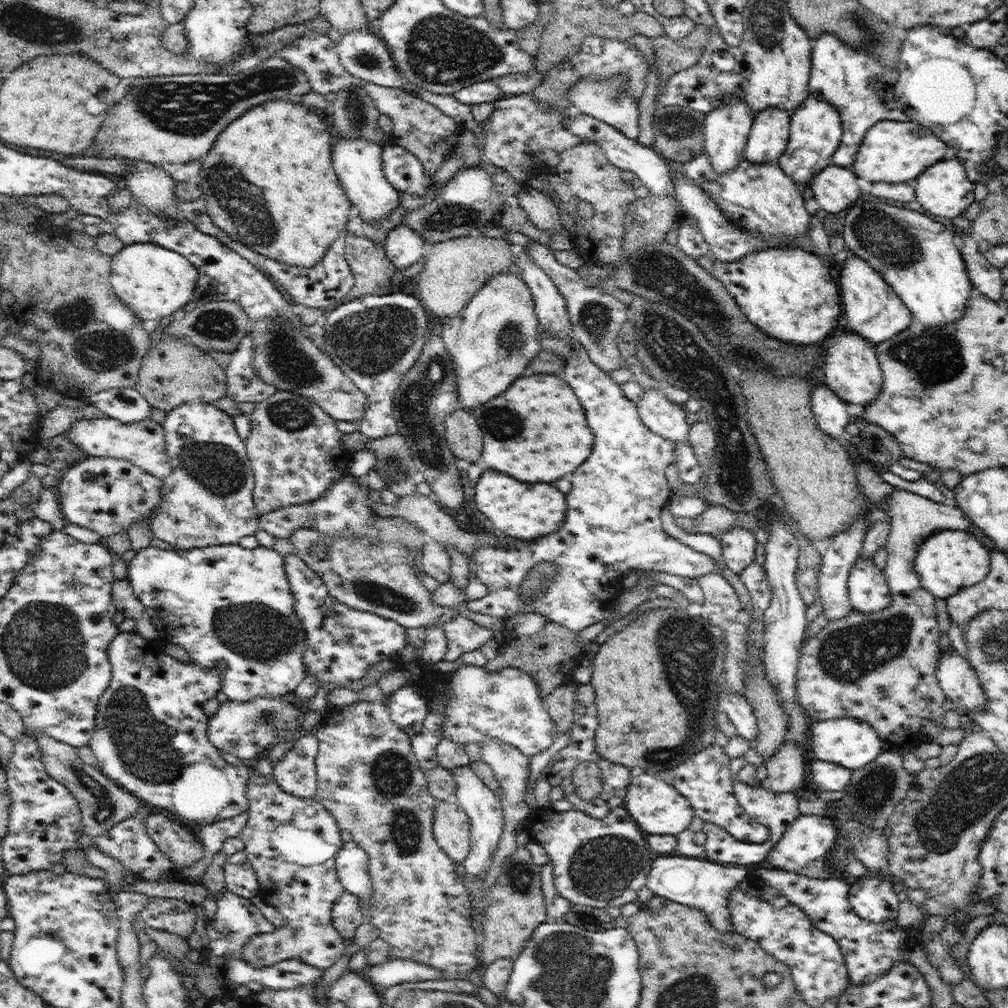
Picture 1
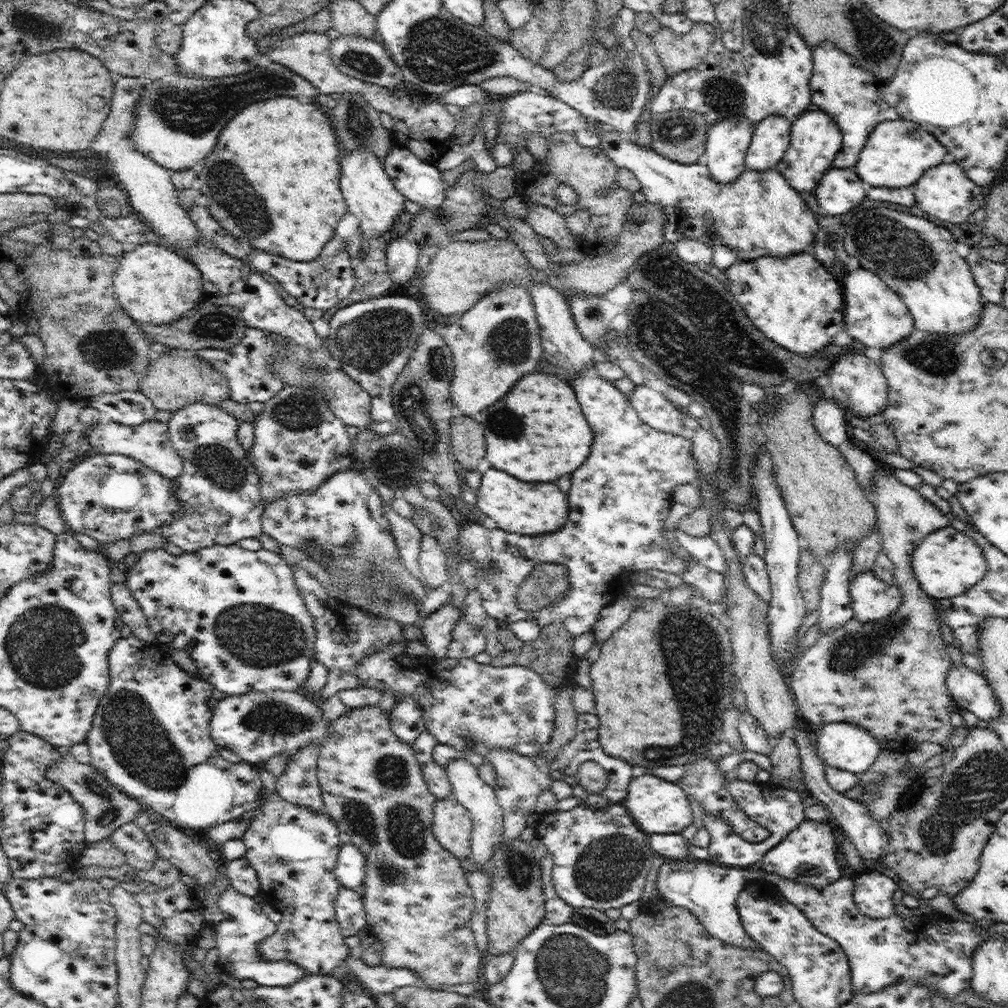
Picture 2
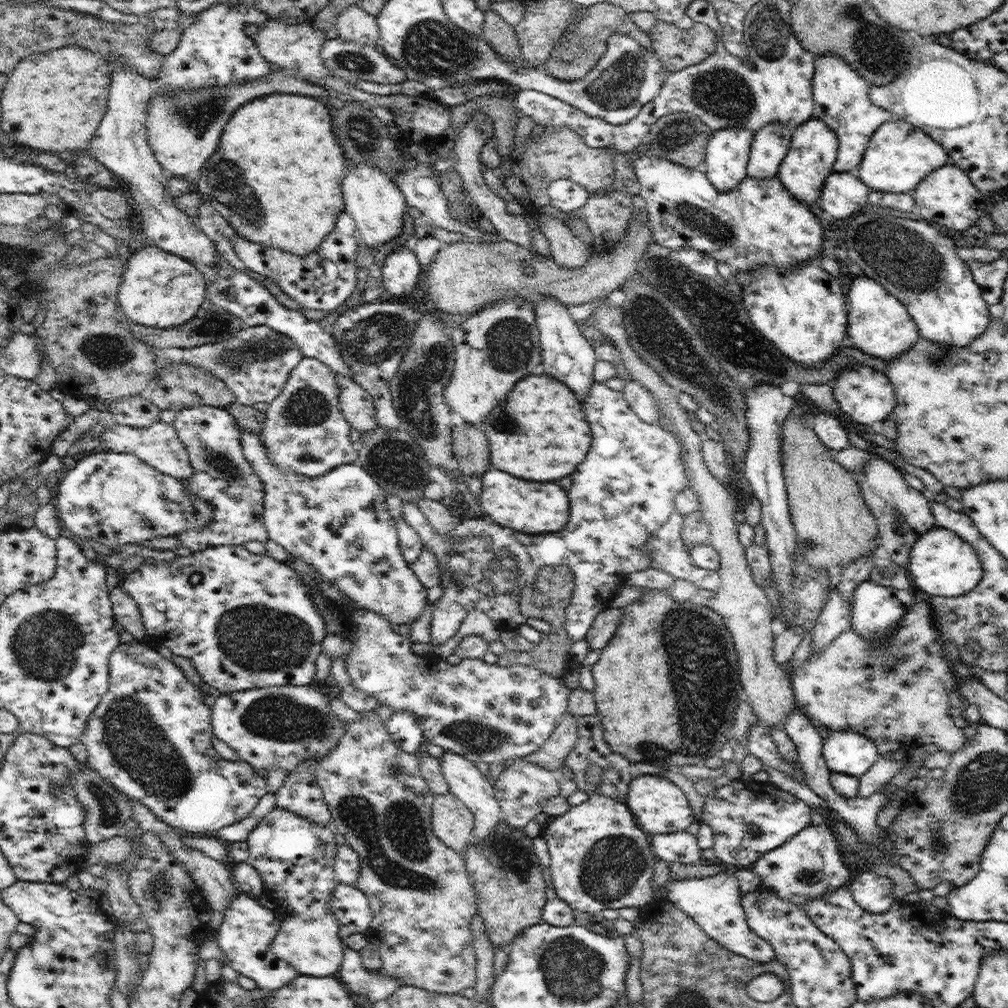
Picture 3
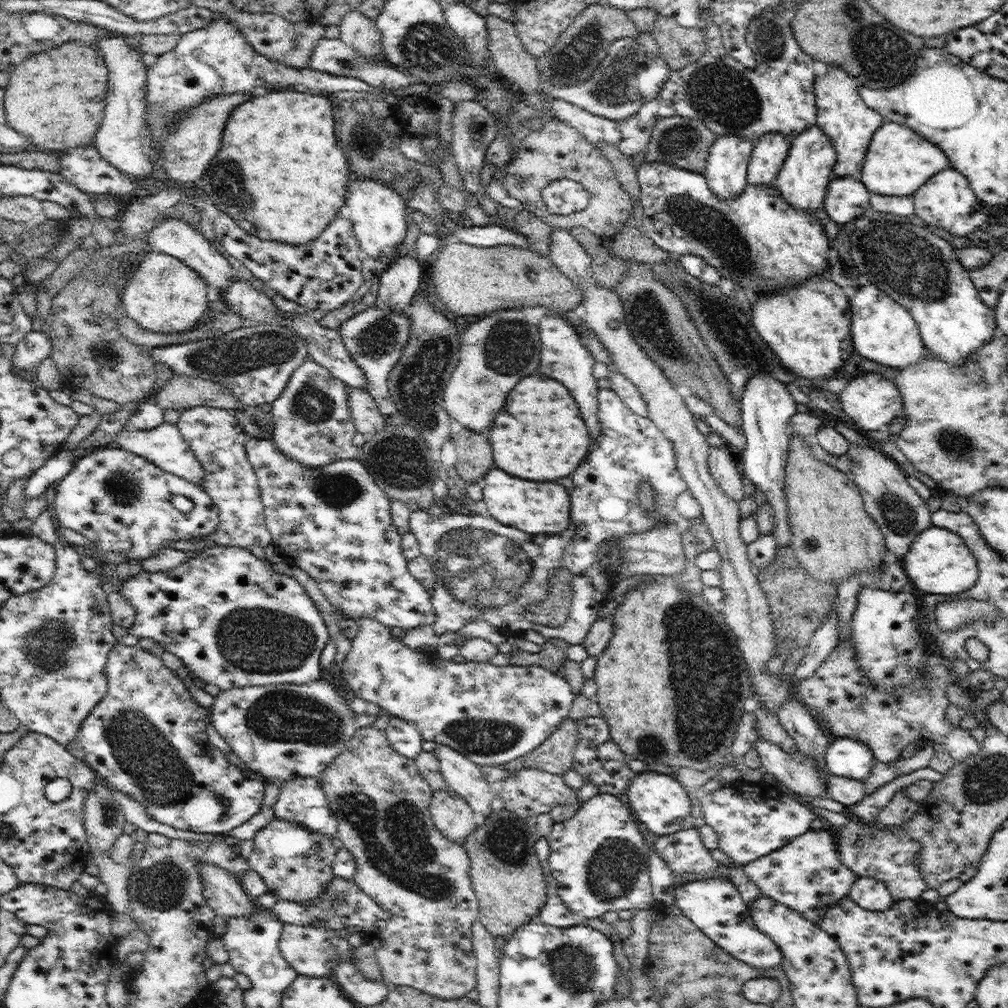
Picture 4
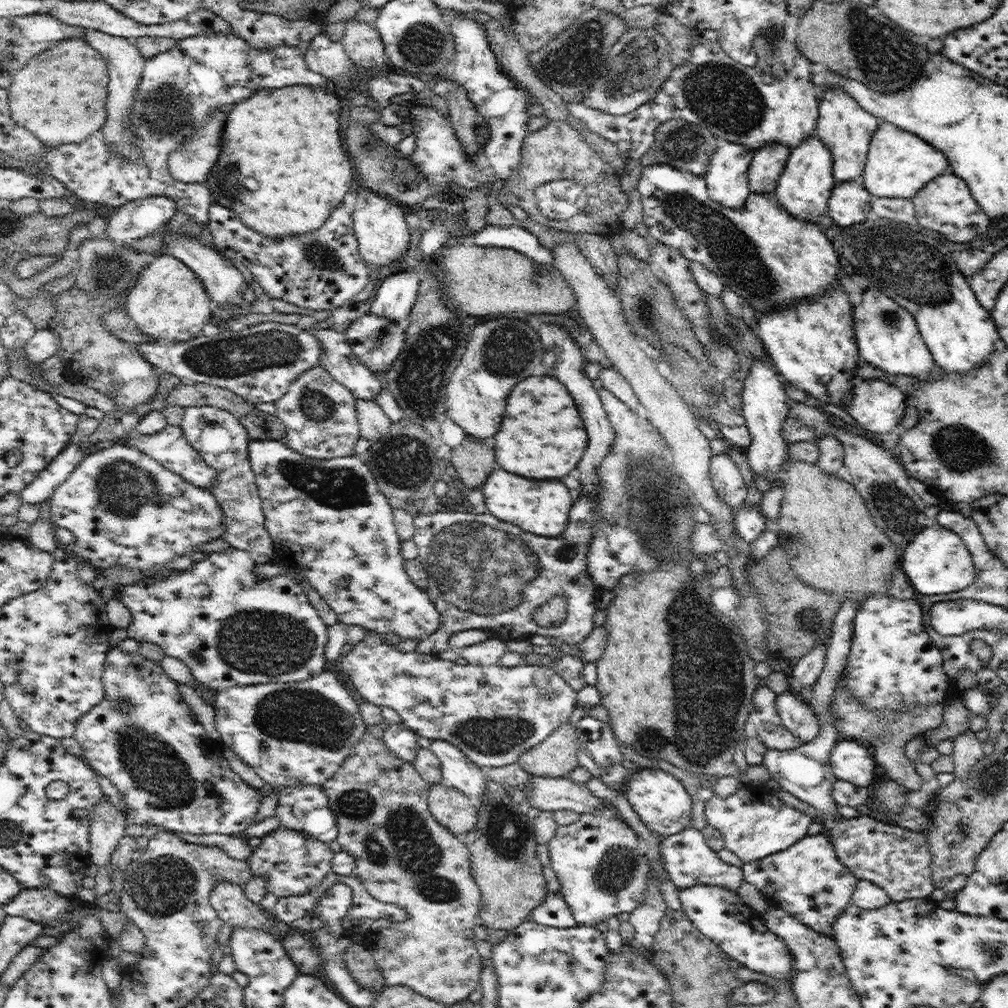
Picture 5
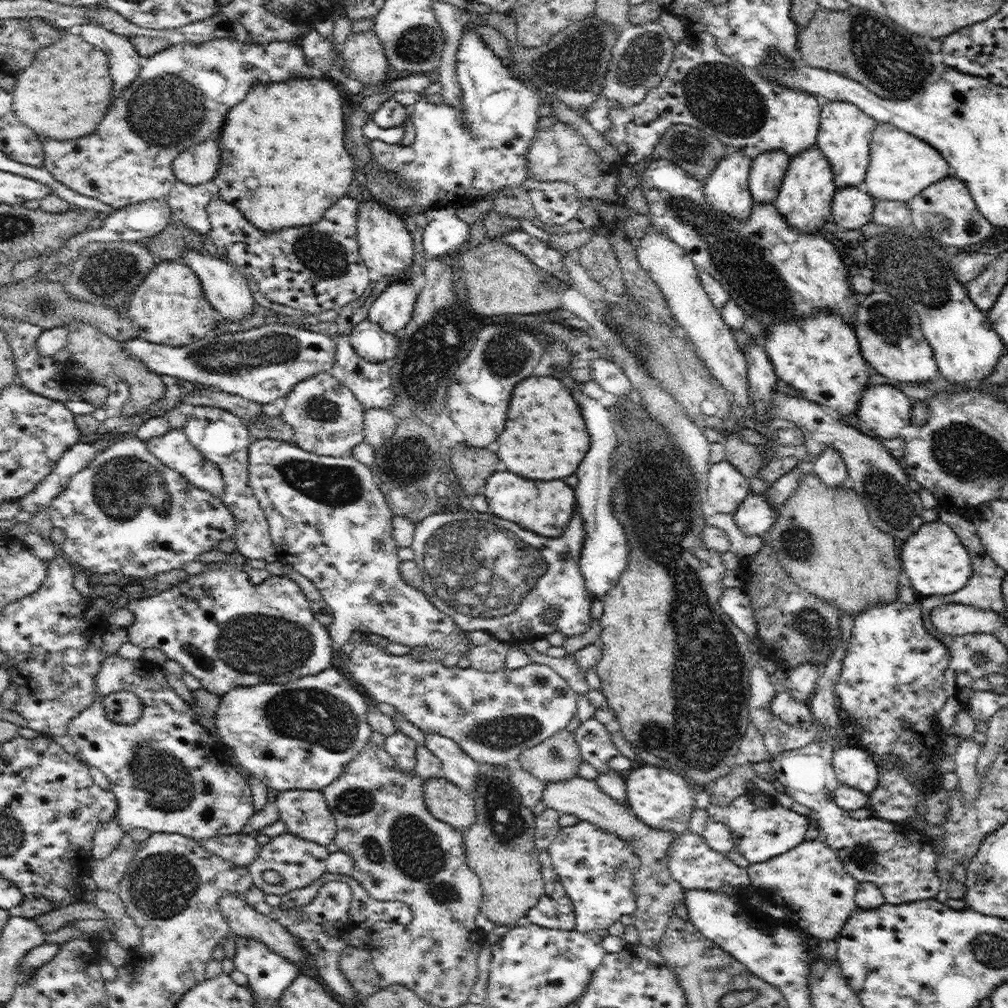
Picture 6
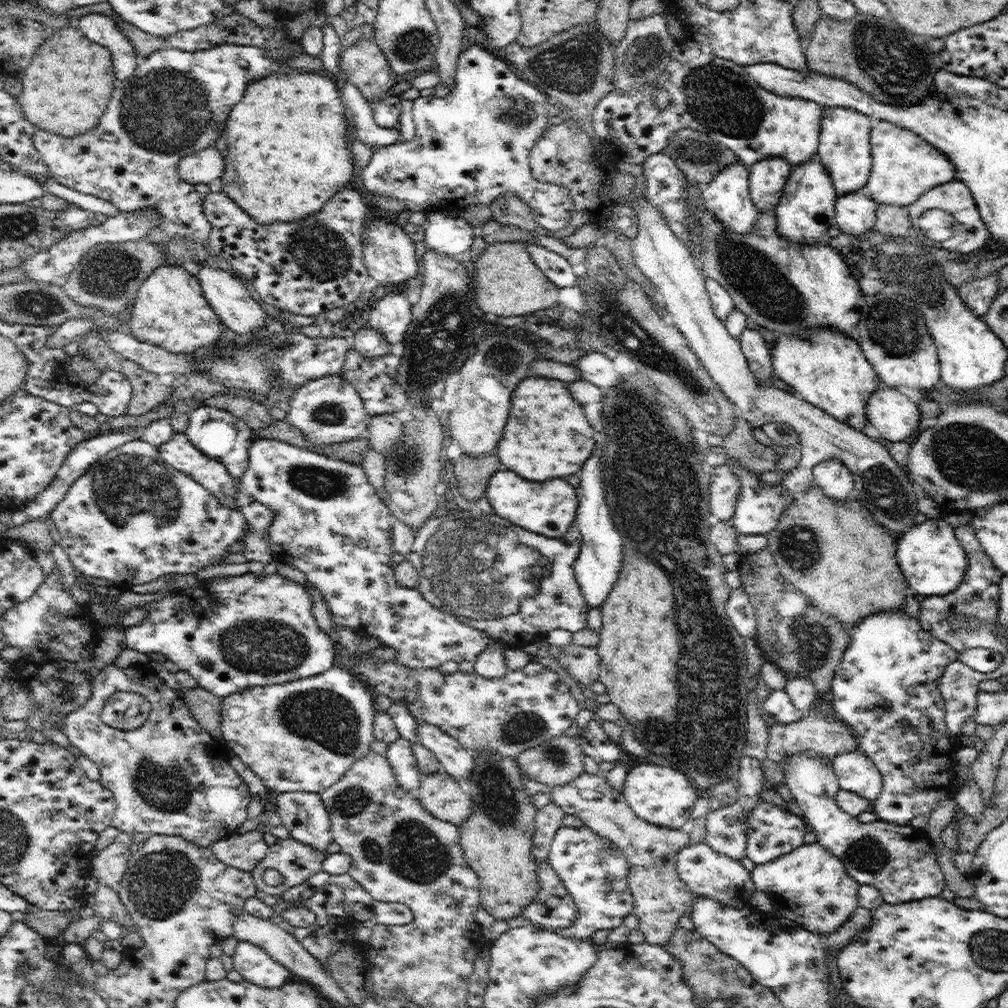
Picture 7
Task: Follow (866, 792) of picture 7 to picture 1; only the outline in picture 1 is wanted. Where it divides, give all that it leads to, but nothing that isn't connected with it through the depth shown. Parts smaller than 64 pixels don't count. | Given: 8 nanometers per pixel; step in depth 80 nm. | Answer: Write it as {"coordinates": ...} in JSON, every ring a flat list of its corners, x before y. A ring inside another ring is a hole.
{"coordinates":[[852,717,831,718,828,721,812,723,809,735,812,737,812,750,816,759,836,763,850,771,862,769,887,748,872,726]]}

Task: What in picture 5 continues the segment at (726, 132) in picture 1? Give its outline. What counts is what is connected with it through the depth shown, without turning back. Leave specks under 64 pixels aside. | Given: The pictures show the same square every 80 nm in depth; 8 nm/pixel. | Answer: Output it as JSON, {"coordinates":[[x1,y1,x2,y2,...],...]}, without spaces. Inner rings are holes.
{"coordinates":[[717,139,710,166,703,176,710,198,725,206,740,210,751,193,748,184,749,166,755,151,745,144]]}

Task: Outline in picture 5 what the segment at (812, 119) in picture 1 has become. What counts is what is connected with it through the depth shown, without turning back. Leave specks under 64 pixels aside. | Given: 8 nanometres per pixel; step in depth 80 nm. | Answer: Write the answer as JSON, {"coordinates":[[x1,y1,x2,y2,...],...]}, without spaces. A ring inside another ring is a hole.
{"coordinates":[[813,132,806,140,802,141,800,146,791,149,774,193,778,202,792,216,800,220,816,222,816,218,828,214,828,201,835,185,831,152]]}

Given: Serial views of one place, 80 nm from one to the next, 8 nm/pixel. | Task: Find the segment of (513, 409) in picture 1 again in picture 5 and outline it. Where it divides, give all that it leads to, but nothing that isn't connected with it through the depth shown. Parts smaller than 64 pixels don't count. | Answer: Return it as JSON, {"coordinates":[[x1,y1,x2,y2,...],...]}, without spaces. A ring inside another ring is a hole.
{"coordinates":[[530,376,524,382,518,382,518,386,514,386,506,404,506,422,502,418,502,428,496,434,496,460,502,464,502,468,506,468,512,474,534,478,534,480,562,478,578,466,586,450,586,444,588,440,586,440,586,430,580,412,572,396,568,394,568,390,562,386,562,382,550,376,540,376,540,378]]}

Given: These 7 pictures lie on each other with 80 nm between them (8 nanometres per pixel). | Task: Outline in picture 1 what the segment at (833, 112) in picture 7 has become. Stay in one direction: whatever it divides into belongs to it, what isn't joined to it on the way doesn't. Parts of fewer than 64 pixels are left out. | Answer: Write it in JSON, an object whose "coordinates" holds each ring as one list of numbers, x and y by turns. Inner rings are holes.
{"coordinates":[[825,32,816,40,811,40,811,73,809,89,814,98,829,102,838,112,841,118,843,135,838,150,833,154,832,163,844,168,852,169,858,149,866,136,867,130,881,120,896,120,906,122,911,120,894,101,894,85,898,80,896,68,886,68,878,62,877,56,872,56,874,51,866,49,854,49,846,43,842,43,835,34]]}

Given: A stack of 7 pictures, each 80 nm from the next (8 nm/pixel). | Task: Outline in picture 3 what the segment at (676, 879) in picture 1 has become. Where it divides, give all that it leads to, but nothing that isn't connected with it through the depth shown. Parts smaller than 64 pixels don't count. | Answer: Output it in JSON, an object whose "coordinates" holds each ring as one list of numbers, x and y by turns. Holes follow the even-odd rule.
{"coordinates":[[731,867,727,872,715,876,669,880,667,898,691,916,710,938,724,948,756,962,770,962,777,958,775,950,766,939,758,936,747,925,745,910,741,903,742,894,734,871]]}

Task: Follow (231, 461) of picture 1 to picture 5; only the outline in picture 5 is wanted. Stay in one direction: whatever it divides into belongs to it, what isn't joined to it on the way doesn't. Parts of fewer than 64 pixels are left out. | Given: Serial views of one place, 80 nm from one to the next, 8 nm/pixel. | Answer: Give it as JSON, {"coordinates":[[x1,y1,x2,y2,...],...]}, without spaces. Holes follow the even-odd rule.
{"coordinates":[[213,406,185,407,180,426,187,441,217,474,216,484,210,488,210,492,225,514,224,528,226,531,222,538,230,546,250,553,254,559,260,554,270,556,275,548,265,526,262,501,251,469,248,454,251,439,239,417,228,410]]}

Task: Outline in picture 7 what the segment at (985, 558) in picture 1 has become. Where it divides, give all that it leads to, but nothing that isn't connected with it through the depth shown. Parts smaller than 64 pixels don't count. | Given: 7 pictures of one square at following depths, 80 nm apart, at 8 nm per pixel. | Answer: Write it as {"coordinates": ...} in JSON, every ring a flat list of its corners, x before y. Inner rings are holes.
{"coordinates":[[943,513,939,517,926,519,926,522,918,524,918,526,912,526,912,528,898,540,896,558,898,558,898,566,900,566,902,574,906,576,906,582,910,584,910,580,912,580,912,590,918,592,918,594,922,594,923,598,954,592,954,590,958,588,958,585,961,584,962,578,965,577,966,566,968,566,966,552,962,550,960,542,958,542,956,536,954,536,954,527,950,527,943,519]]}

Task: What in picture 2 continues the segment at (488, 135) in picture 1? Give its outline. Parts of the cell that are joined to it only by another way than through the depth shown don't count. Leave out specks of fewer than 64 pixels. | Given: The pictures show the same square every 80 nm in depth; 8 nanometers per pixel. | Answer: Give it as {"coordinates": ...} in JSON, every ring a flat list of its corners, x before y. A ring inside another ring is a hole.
{"coordinates":[[528,89,517,93,515,96,509,96,507,100,502,101,502,104,504,105,503,113,501,113,503,117,498,119,500,120,498,122,499,133,496,137,496,145,492,150,492,157,497,166,512,165,516,150,521,149,521,146,526,148,526,140,534,132,538,132,540,136,544,136,547,140,554,133,572,133,580,146,590,148,598,147,601,144,599,132,591,127,591,123,594,123,594,121,587,119,576,109,553,95,535,89]]}

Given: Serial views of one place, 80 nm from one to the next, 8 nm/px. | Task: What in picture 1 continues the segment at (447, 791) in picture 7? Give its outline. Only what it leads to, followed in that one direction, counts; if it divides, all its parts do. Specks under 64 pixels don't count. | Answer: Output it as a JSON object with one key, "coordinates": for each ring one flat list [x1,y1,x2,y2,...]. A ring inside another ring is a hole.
{"coordinates":[[455,800,436,802,433,814,433,833,436,842,441,846,455,865,465,862,470,850,470,821]]}

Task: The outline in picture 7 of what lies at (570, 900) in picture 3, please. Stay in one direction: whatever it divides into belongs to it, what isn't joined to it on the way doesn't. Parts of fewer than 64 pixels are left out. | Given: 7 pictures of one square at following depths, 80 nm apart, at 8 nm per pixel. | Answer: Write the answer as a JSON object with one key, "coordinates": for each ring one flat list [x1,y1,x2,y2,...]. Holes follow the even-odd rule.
{"coordinates":[[585,824,559,827,549,850,549,864,562,879,579,910,572,926,552,930,557,934,566,938,592,938,596,930,622,926,624,918,634,913,633,896,627,883,630,863,613,842,596,834]]}

